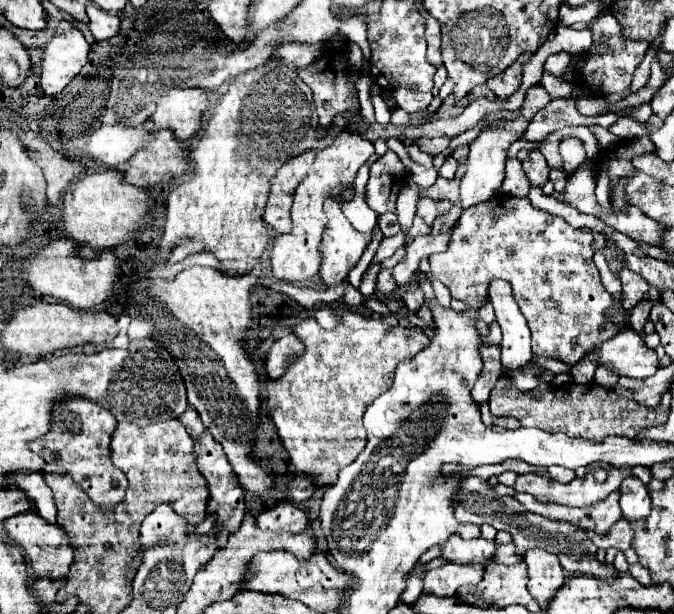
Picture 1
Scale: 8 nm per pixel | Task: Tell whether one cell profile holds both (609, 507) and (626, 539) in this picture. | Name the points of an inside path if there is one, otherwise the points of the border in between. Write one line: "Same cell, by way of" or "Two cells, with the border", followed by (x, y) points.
Two cells, with the border (580, 528), (594, 531), (599, 535), (607, 535), (615, 526), (615, 523), (622, 518)

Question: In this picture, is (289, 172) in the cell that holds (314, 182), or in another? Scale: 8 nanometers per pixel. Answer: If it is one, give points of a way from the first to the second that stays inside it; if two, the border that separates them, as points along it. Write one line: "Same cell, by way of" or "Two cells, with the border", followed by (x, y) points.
Two cells, with the border (275, 234), (291, 232), (292, 221), (290, 212), (294, 194), (297, 187), (307, 176), (308, 170), (315, 160), (316, 150)

